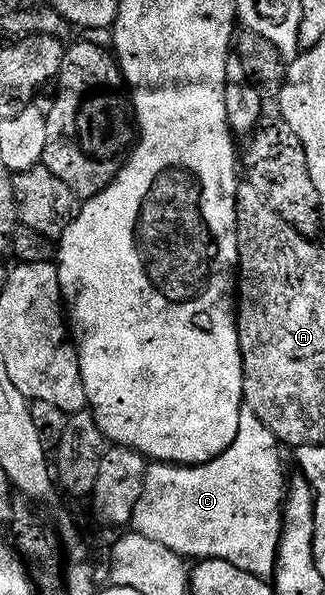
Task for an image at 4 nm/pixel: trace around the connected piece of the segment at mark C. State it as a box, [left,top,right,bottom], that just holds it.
[132,407,283,577]

